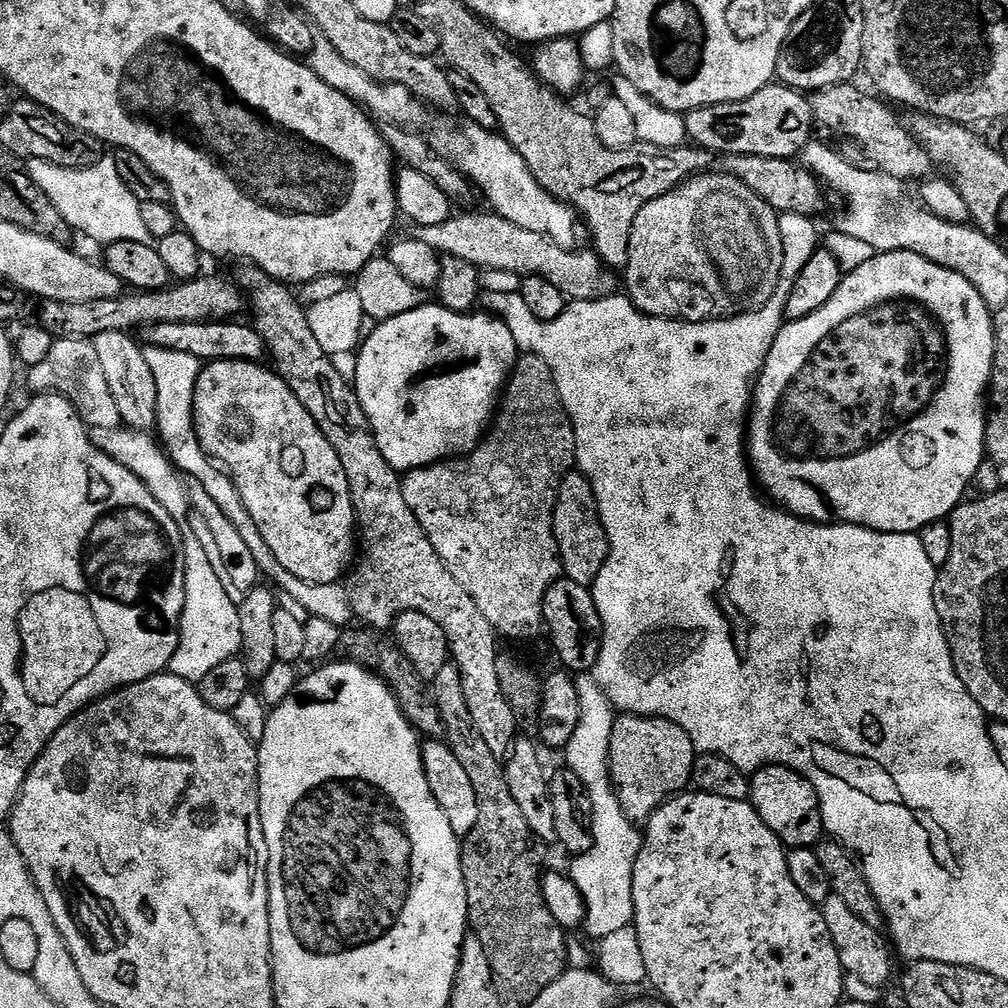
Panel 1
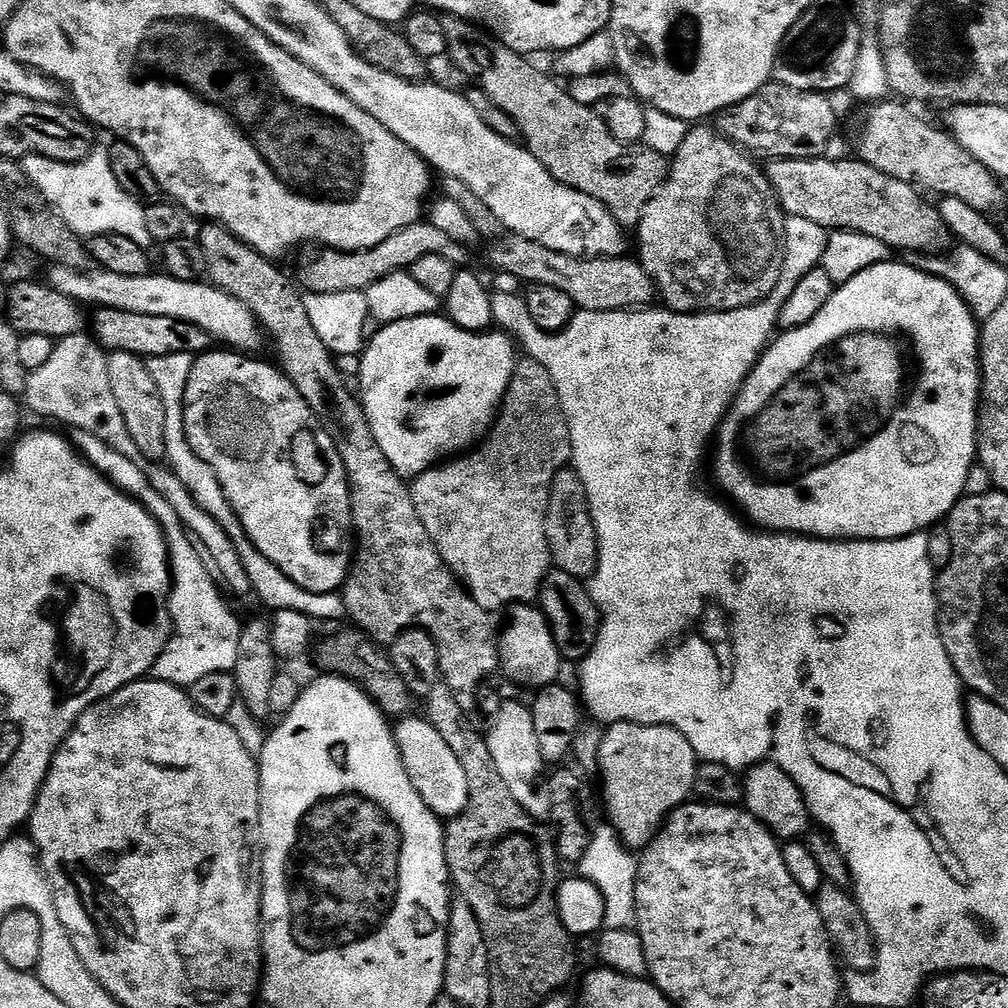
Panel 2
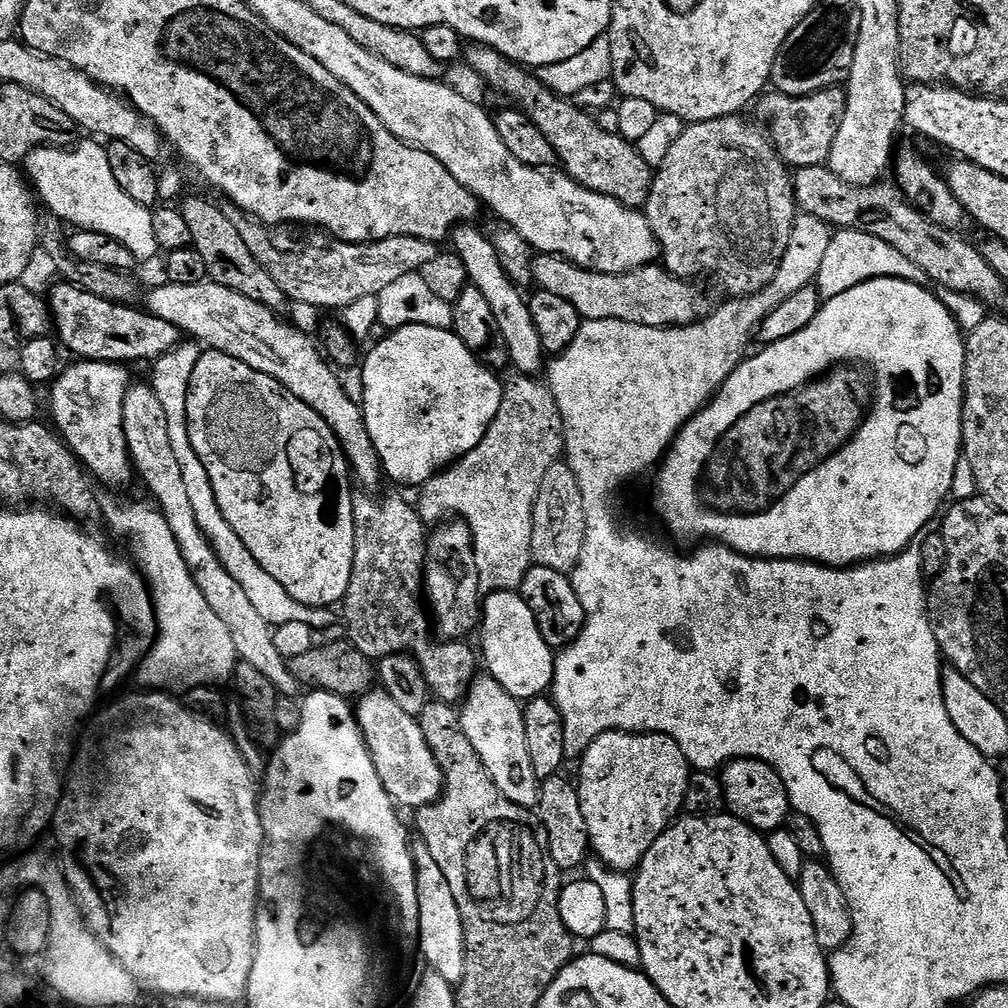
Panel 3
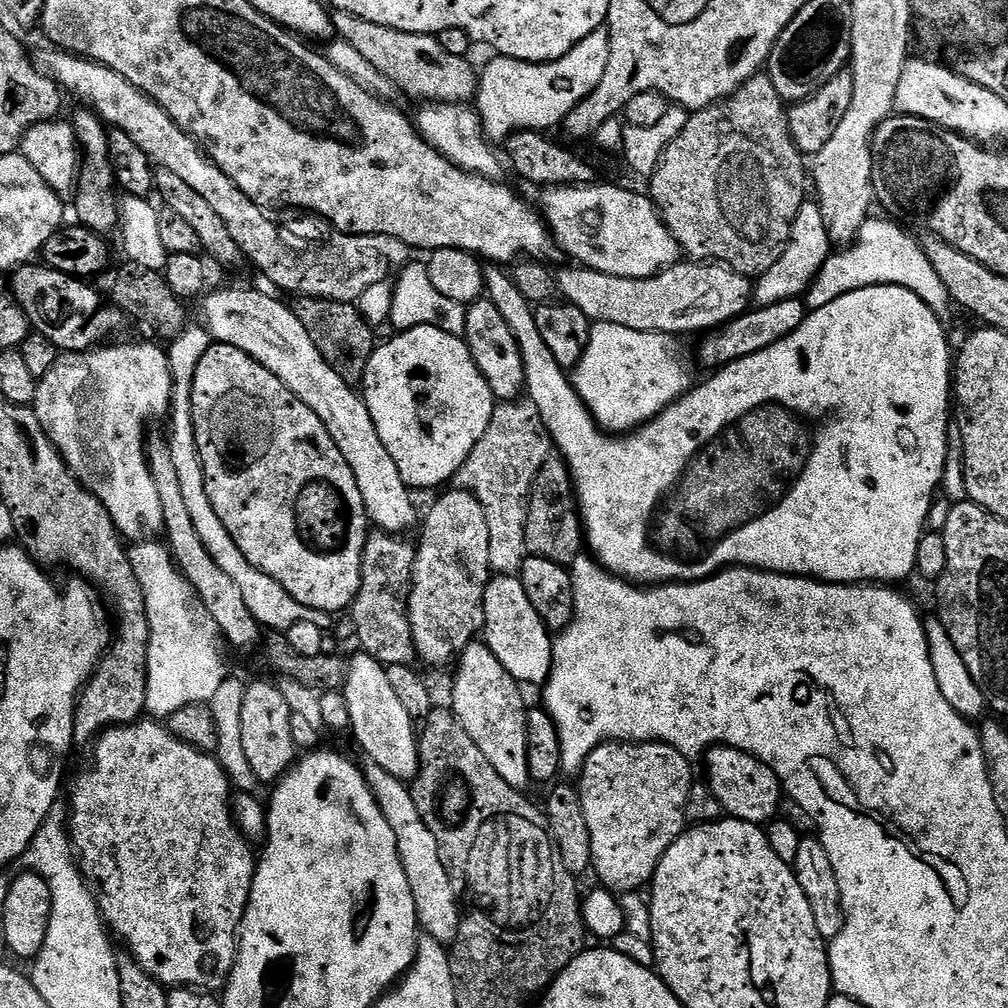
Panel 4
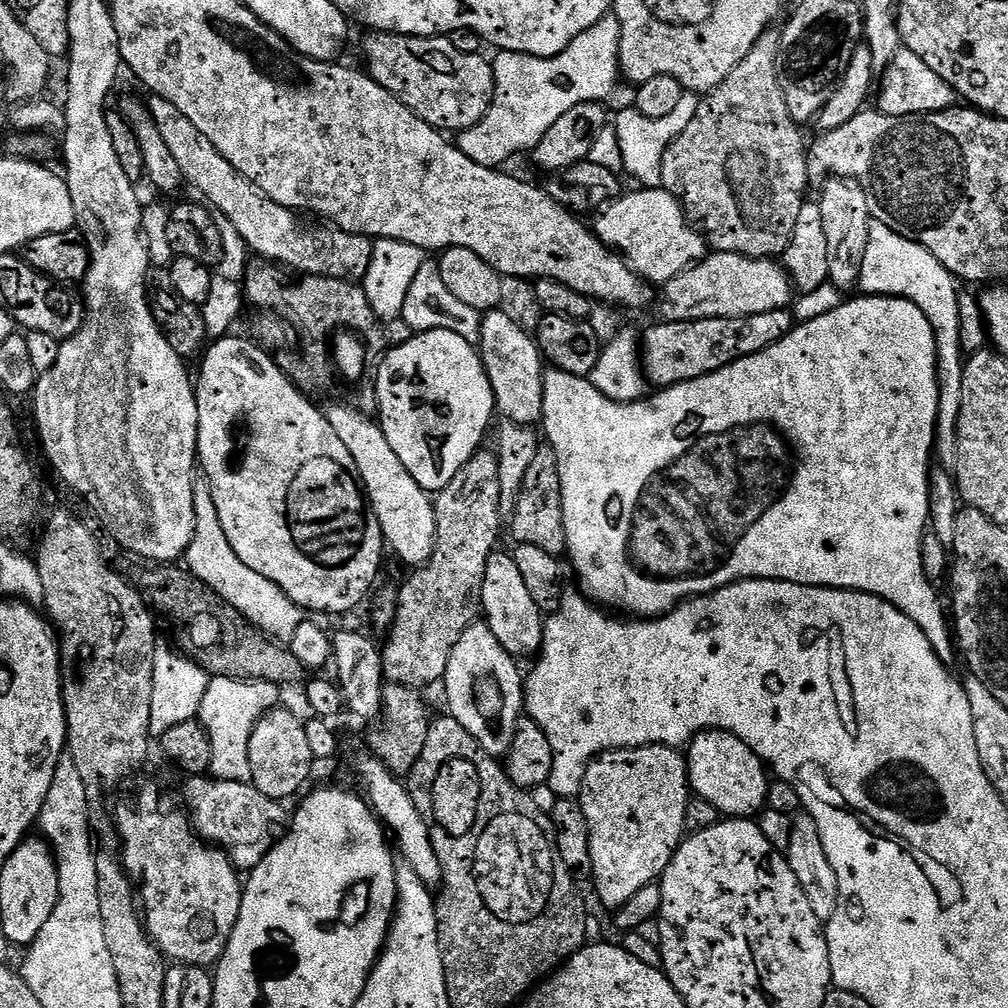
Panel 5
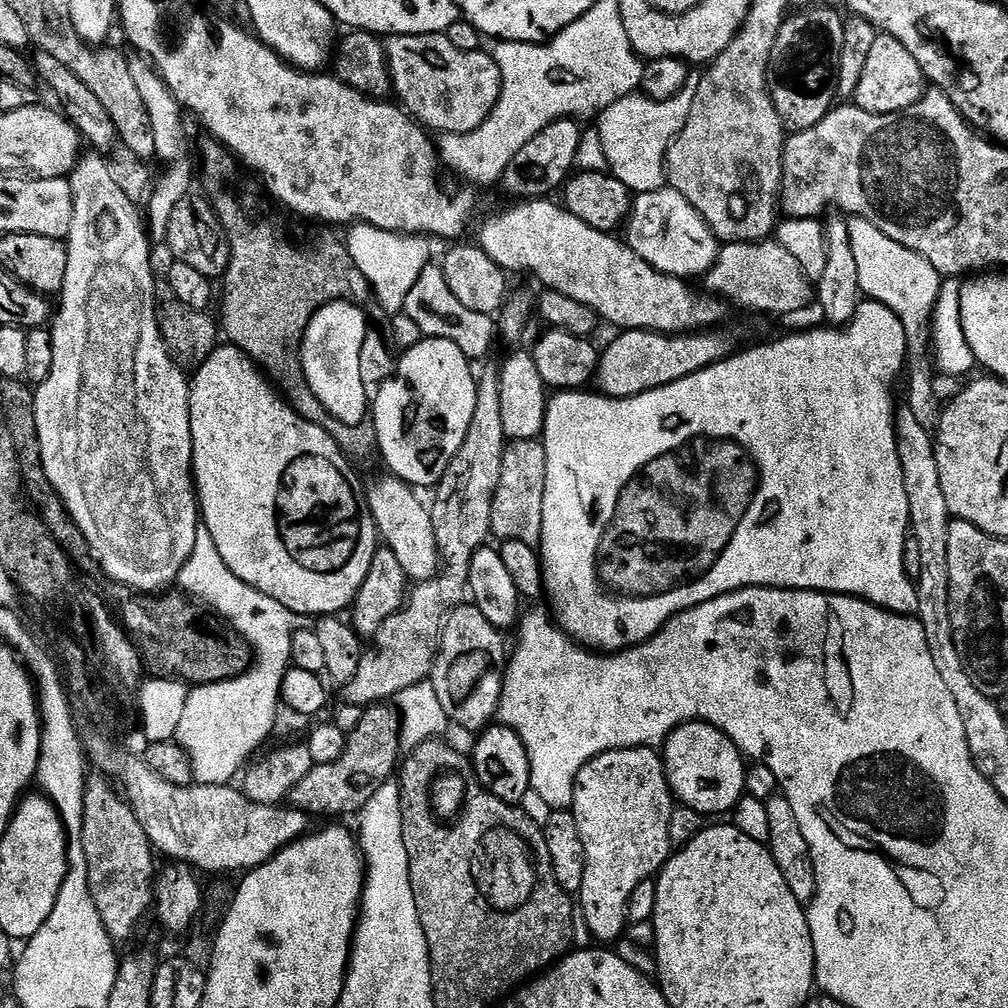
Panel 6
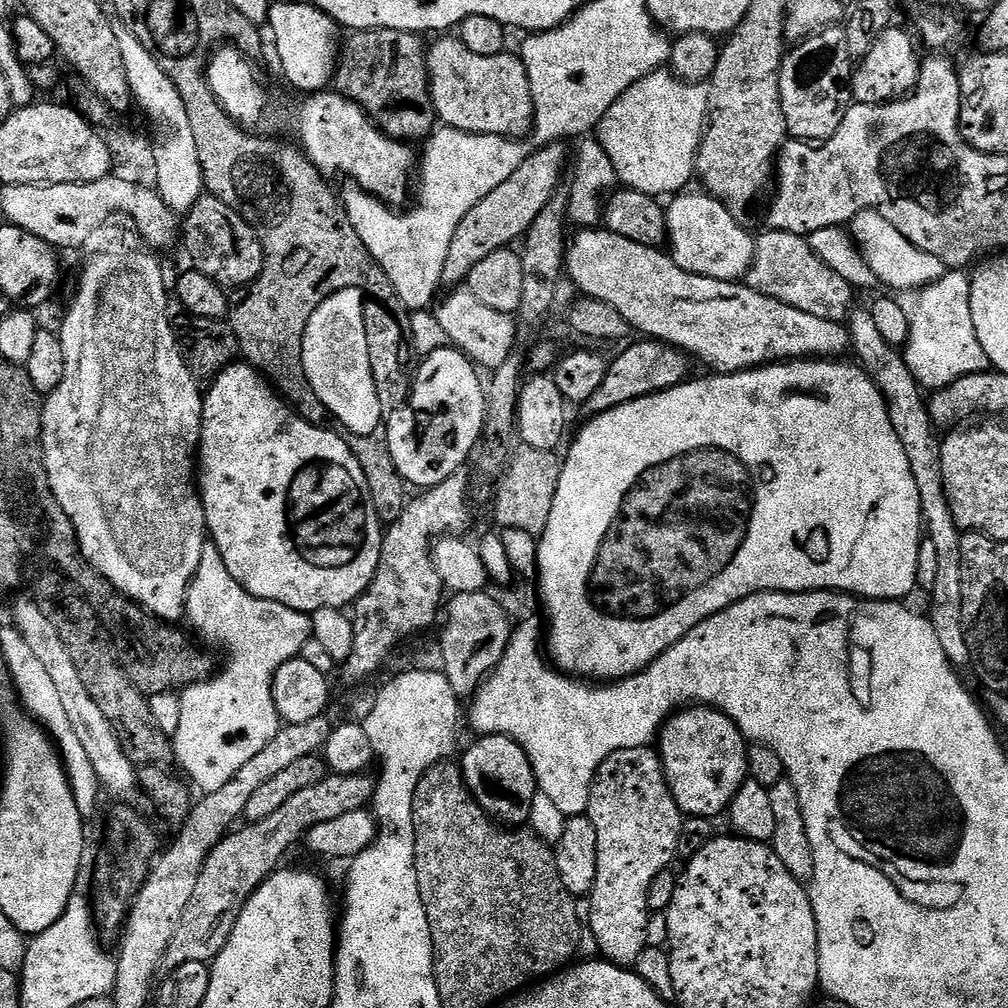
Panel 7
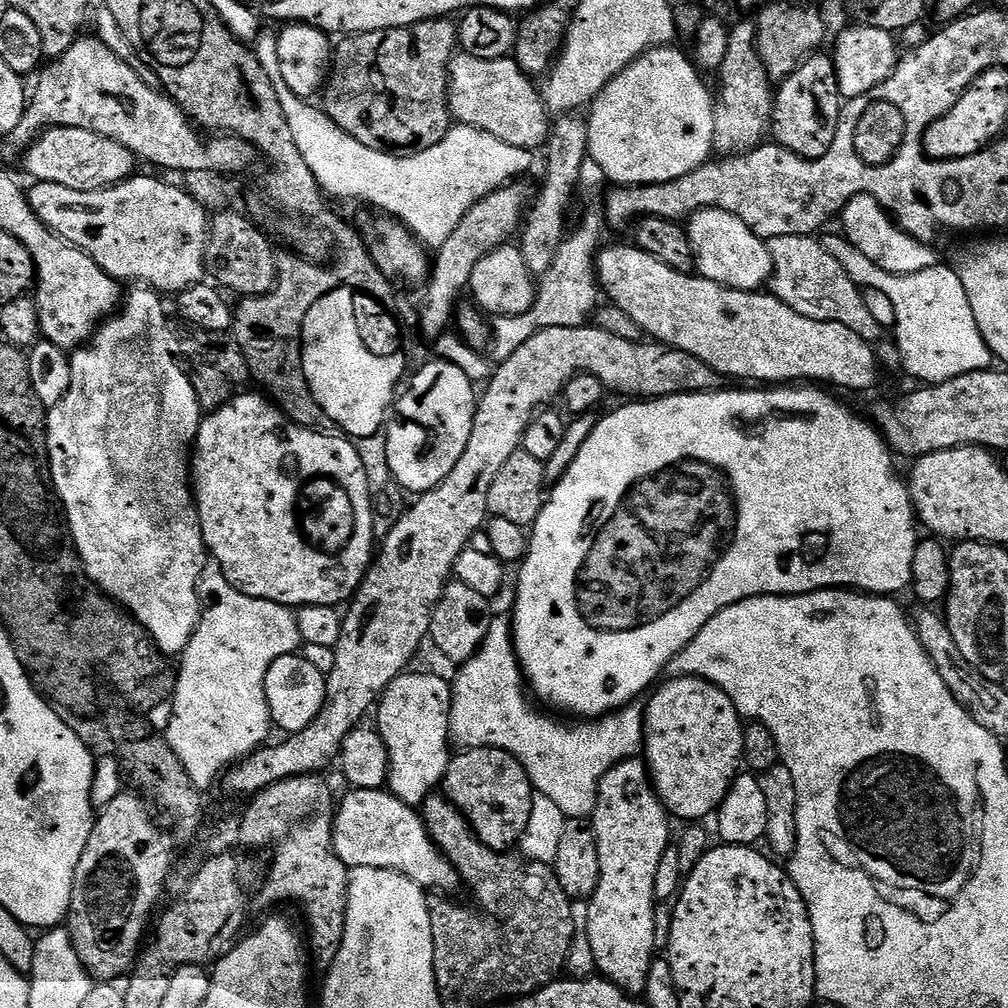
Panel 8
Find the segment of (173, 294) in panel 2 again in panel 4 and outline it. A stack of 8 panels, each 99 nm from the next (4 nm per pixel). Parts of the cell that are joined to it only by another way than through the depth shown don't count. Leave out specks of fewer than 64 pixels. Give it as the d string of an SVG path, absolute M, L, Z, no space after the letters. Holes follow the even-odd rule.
M252 288L212 290L203 297L202 303L202 324L215 343L238 346L238 350L250 354L250 358L266 366L266 370L270 370L298 399L306 402L318 418L322 418L330 438L334 438L334 446L338 446L342 458L346 458L350 470L354 470L371 523L377 529L397 534L407 533L407 528L414 527L416 508L412 505L413 493L398 472L394 458L390 458L390 450L382 446L382 438L378 438L374 418L370 418L363 395L344 382L333 367L333 361L320 353L315 338L311 336L313 333L295 311L282 301Z

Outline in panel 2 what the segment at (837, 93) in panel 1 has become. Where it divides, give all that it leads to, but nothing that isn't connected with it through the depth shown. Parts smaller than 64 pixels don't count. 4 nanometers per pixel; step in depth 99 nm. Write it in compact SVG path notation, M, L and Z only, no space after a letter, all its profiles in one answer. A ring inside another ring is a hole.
M892 98L869 107L872 109L860 132L859 159L882 174L890 174L890 178L898 178L898 182L915 184L925 193L937 192L940 198L959 198L966 202L966 206L974 206L974 210L996 214L992 212L1004 204L1005 185L989 168L982 166L974 154L963 148L951 132L943 127L935 128L930 121L915 116L907 107L911 108Z

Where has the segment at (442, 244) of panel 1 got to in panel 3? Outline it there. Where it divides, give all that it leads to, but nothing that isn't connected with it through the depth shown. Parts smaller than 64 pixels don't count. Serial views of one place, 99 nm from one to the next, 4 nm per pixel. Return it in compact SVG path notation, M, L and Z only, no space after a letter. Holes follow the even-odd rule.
M235 206L227 209L230 222L238 230L242 242L250 249L250 254L270 270L270 278L278 282L289 301L309 304L312 308L337 308L343 310L358 298L379 297L390 282L406 278L406 274L419 272L430 258L434 258L438 248L431 240L417 236L388 236L385 240L369 240L367 244L345 244L343 240L333 239L324 248L304 248L301 252L294 249L279 248L272 241L267 227L259 220ZM540 254L535 257L532 273L535 283L543 291L558 294L566 298L566 302L574 302L584 320L621 320L670 328L674 324L693 324L695 320L703 320L710 311L710 303L695 288L695 283L680 279L659 263L620 274L604 274L580 268L565 256Z

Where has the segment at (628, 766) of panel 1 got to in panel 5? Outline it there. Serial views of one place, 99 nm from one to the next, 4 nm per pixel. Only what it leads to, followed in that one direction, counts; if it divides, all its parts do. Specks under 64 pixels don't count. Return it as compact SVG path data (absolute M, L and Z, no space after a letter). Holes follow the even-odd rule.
M665 744L601 752L588 763L578 799L586 814L590 834L591 879L596 880L596 892L601 902L611 910L617 910L644 887L659 881L672 861L672 855L685 839L686 806L690 799L688 761L677 749L668 748Z

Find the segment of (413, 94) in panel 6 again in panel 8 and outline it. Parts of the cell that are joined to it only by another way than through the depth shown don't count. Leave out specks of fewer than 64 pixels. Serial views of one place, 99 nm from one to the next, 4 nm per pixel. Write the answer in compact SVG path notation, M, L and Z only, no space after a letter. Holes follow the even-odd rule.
M463 54L453 56L452 67L448 69L448 109L463 127L489 132L494 138L506 142L506 146L518 146L529 150L539 148L540 150L548 143L550 109L544 102L537 81L526 75L517 66L515 59L487 60Z

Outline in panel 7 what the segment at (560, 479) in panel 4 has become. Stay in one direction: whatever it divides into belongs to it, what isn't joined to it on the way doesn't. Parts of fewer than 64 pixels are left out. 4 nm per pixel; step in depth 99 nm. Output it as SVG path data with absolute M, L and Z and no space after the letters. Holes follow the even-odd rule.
M517 447L511 453L496 488L496 505L492 512L500 523L501 529L513 528L526 530L533 534L542 534L546 530L546 522L550 522L550 510L554 506L554 494L558 490L558 478L562 460L556 452L534 450Z

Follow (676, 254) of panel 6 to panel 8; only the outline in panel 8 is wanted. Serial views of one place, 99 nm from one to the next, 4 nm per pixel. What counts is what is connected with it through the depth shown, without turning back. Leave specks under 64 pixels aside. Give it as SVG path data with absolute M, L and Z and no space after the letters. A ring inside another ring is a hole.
M704 208L687 217L686 227L696 254L696 272L704 279L743 292L763 289L772 278L772 254L761 236L742 218L721 208Z

